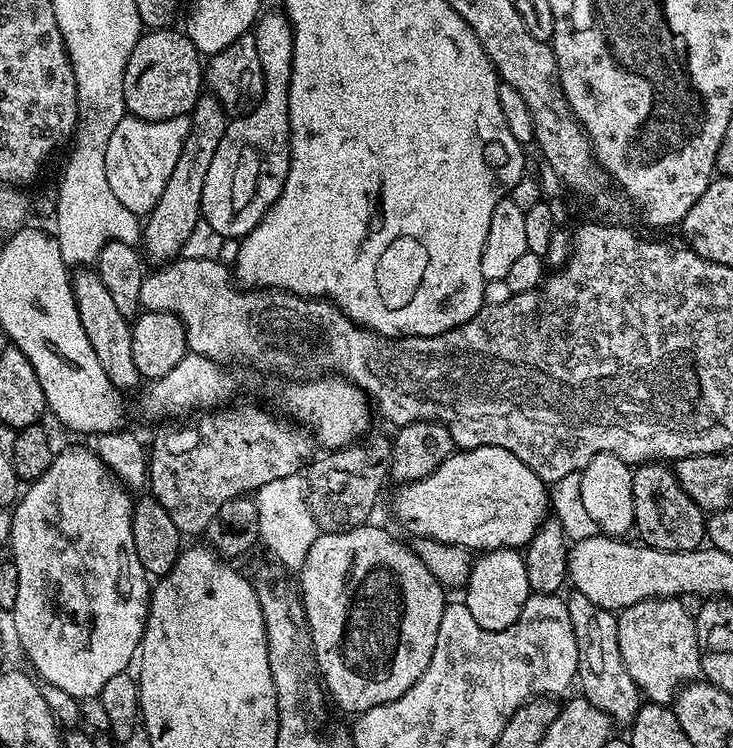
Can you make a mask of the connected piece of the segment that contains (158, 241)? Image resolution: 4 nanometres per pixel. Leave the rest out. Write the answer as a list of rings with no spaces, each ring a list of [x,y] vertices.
[[[211,94],[201,95],[192,107],[190,119],[190,134],[186,134],[186,142],[182,142],[182,154],[178,154],[178,162],[166,182],[166,190],[162,190],[162,198],[158,198],[154,210],[148,213],[142,224],[142,252],[156,266],[164,266],[177,259],[188,239],[195,234],[196,227],[201,227],[202,186],[206,186],[210,161],[214,159],[230,123],[229,113]]]

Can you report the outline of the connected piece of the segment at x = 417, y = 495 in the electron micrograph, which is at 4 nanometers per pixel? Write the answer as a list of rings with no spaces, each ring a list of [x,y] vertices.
[[[502,446],[457,450],[450,458],[443,460],[429,476],[412,484],[405,484],[399,491],[392,504],[392,512],[412,538],[457,544],[469,550],[480,548],[481,553],[502,548],[523,549],[530,538],[534,538],[550,512],[548,488],[544,480],[538,478],[538,474],[534,474],[534,470],[526,466],[526,462],[514,458],[510,450],[502,450]]]

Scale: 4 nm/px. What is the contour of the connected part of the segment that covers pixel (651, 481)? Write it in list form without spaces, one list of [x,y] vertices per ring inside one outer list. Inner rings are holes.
[[[667,463],[641,464],[633,471],[634,532],[650,548],[667,552],[692,552],[706,540],[706,514],[682,490],[675,471]]]

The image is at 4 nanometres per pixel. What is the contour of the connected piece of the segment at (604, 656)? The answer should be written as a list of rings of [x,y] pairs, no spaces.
[[[572,590],[567,593],[570,610],[570,626],[574,626],[574,638],[578,642],[578,666],[576,680],[582,691],[583,699],[590,701],[602,714],[612,719],[613,725],[631,725],[638,714],[642,697],[640,688],[630,678],[626,662],[622,662],[622,650],[618,650],[618,626],[616,616],[606,608],[594,606],[586,594]]]

